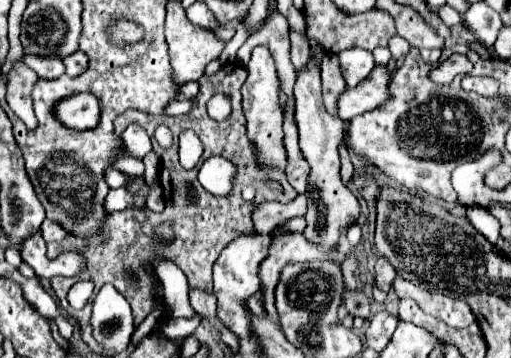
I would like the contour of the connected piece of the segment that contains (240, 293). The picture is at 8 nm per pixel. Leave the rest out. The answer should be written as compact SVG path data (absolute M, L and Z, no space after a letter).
M242 233L232 241L232 245L228 245L220 253L218 261L214 263L214 295L218 299L216 317L236 337L250 337L248 335L248 311L244 311L244 305L246 305L246 299L258 291L260 279L256 275L256 269L262 263L264 255L268 253L268 243L270 243L268 235Z

